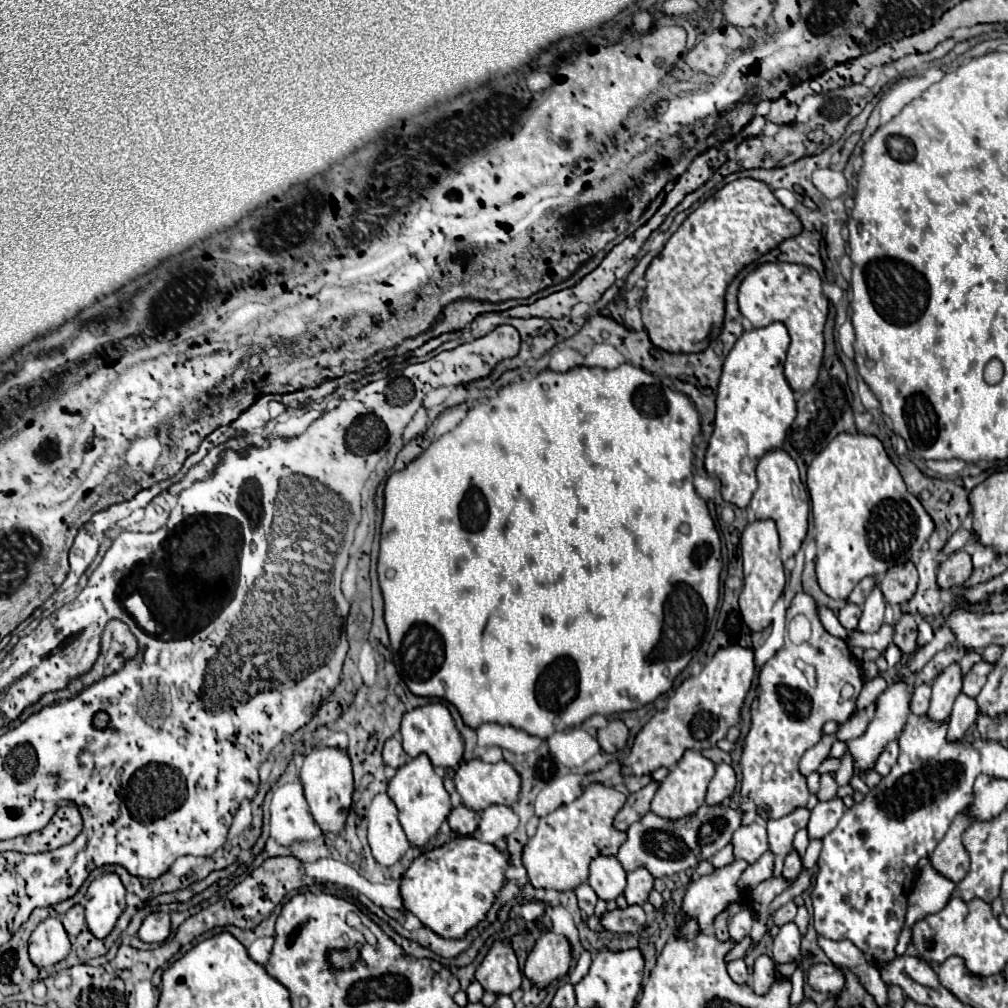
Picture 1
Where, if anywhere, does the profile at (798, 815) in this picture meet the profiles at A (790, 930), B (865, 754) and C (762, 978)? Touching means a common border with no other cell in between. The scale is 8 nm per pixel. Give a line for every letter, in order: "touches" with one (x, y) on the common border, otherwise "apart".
A: apart
B: apart
C: apart

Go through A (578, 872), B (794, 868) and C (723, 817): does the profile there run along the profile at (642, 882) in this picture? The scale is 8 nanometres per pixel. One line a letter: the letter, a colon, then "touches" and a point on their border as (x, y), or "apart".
A: apart
B: apart
C: touches (646, 868)

